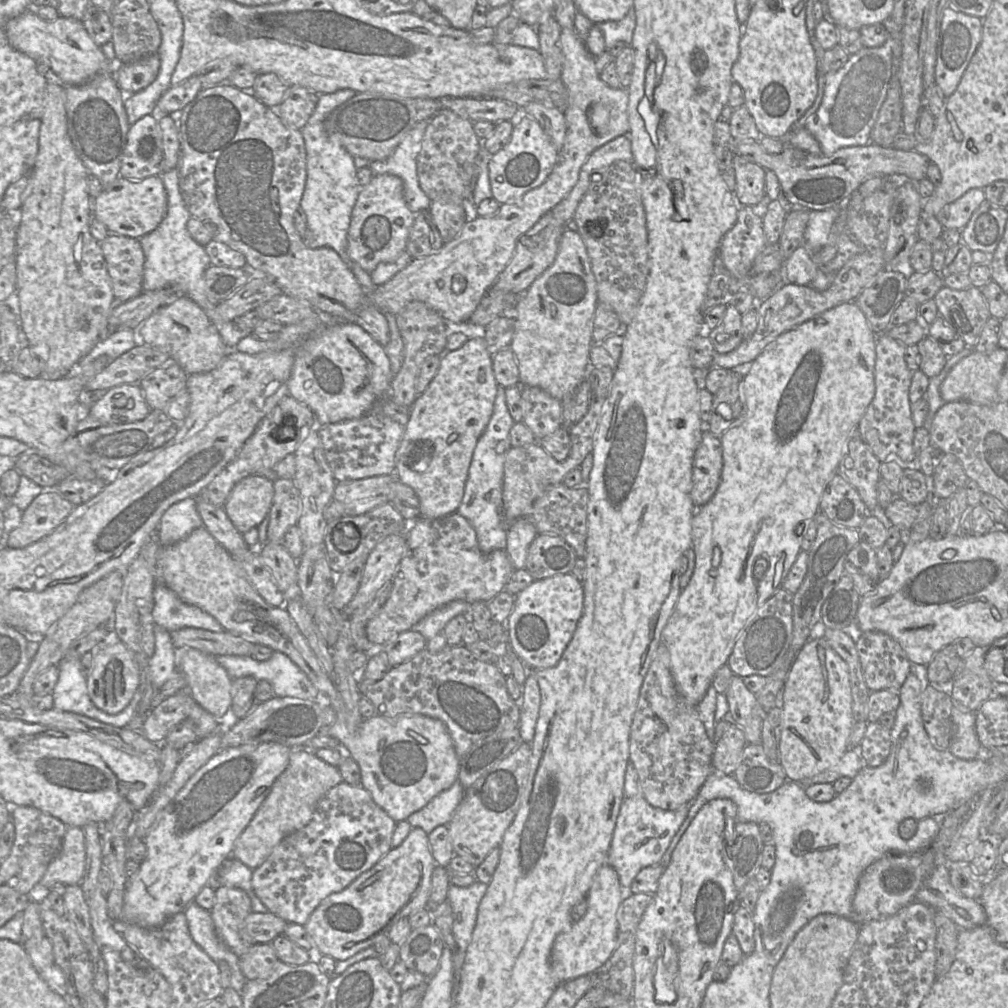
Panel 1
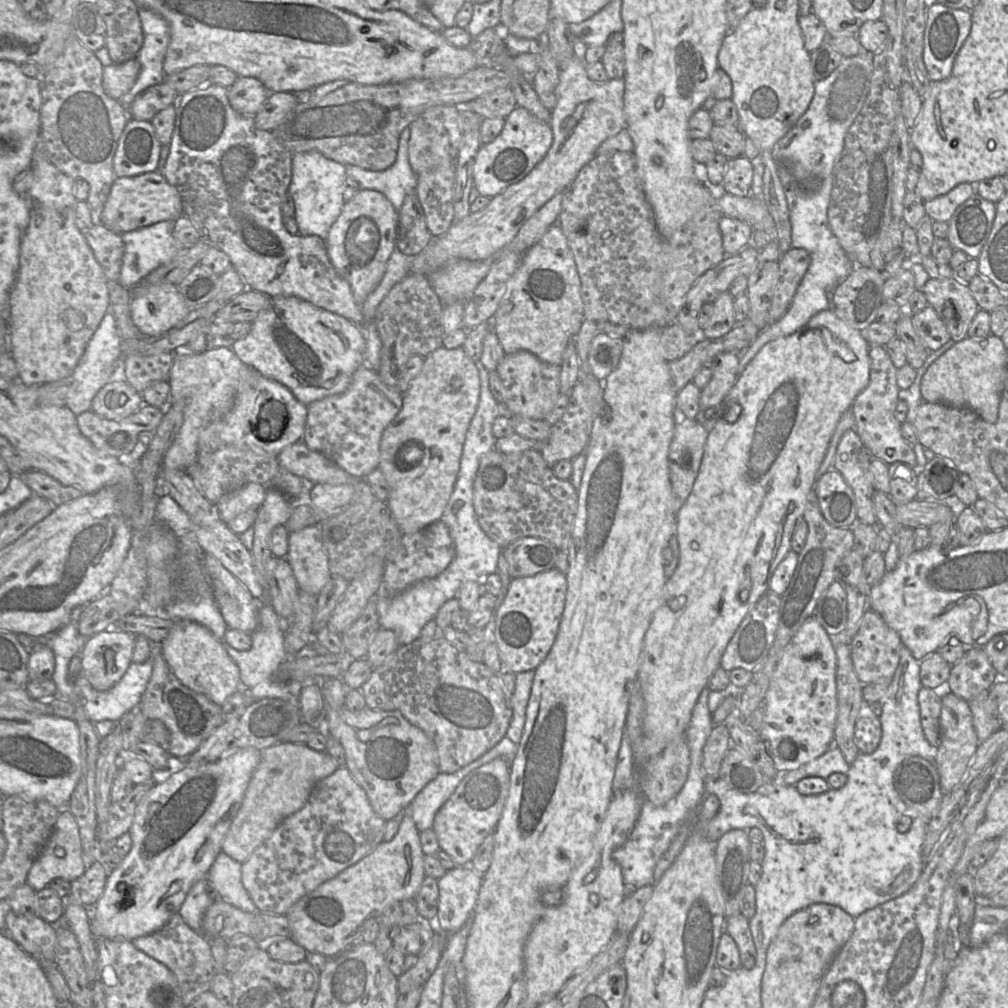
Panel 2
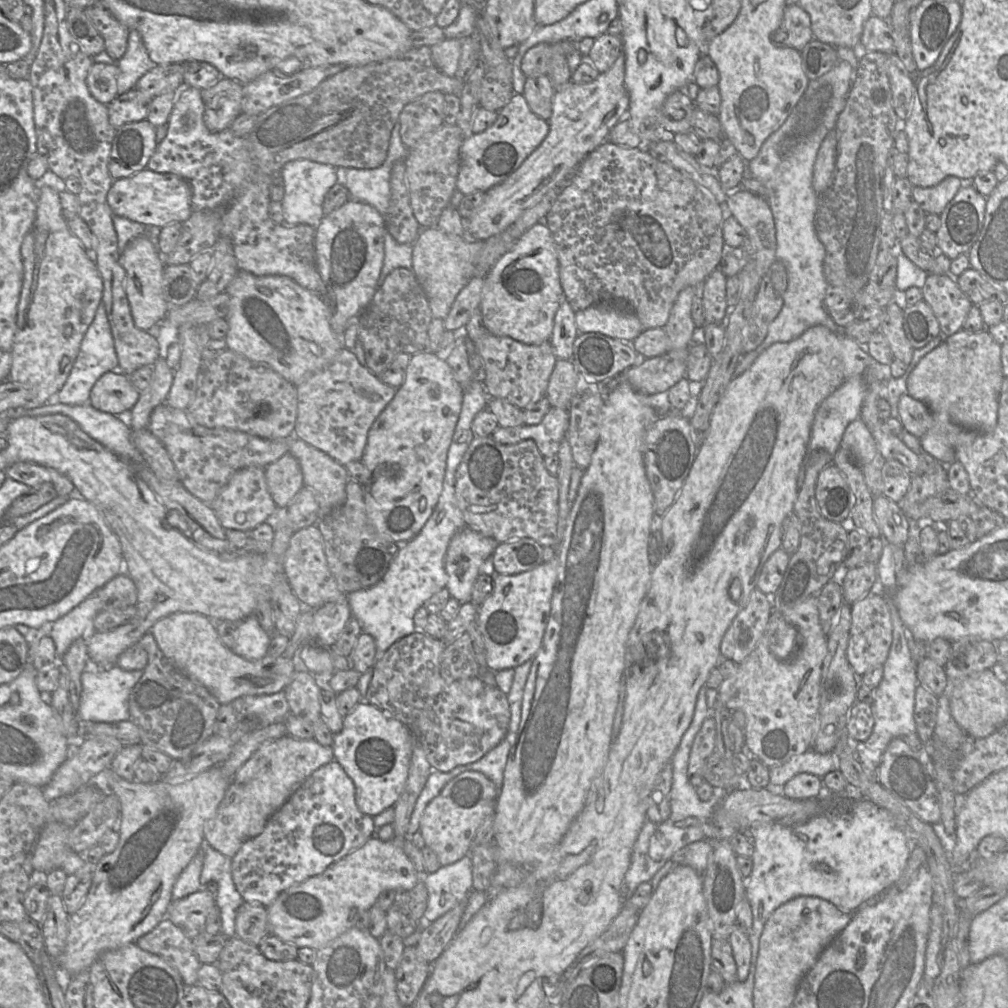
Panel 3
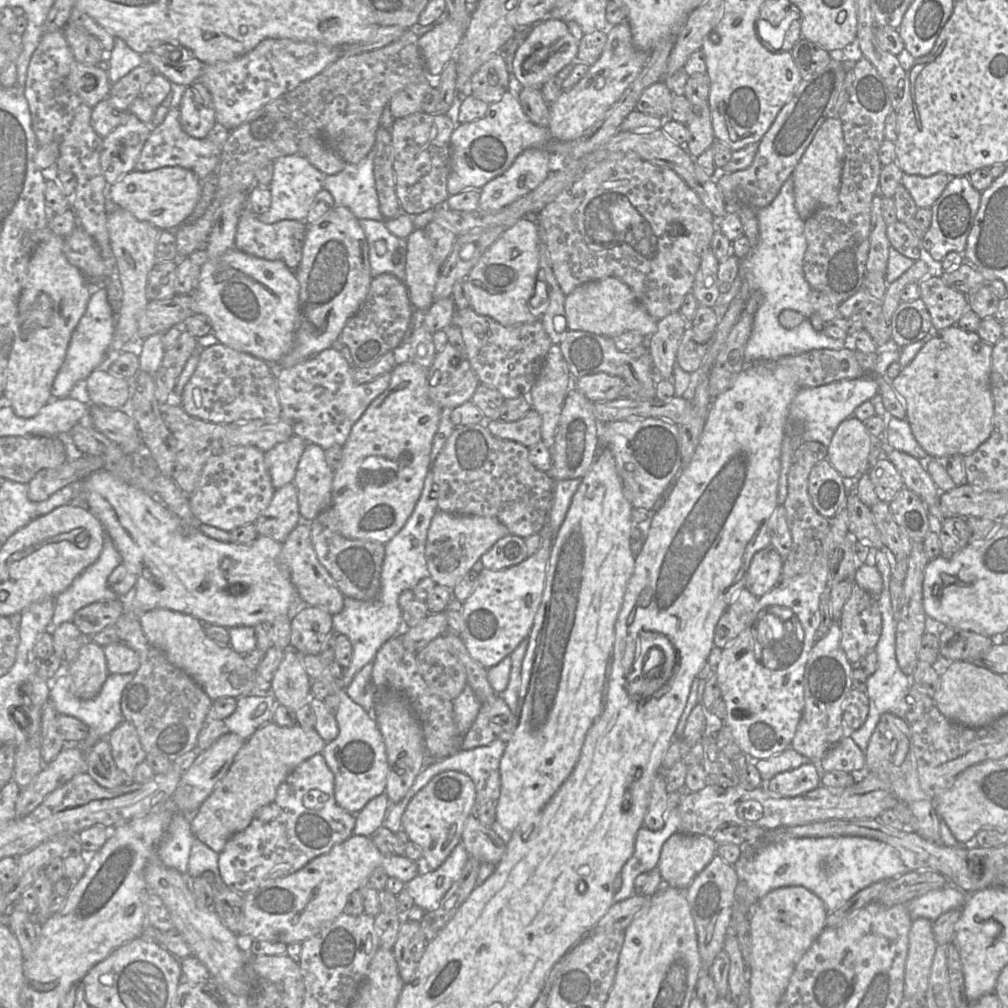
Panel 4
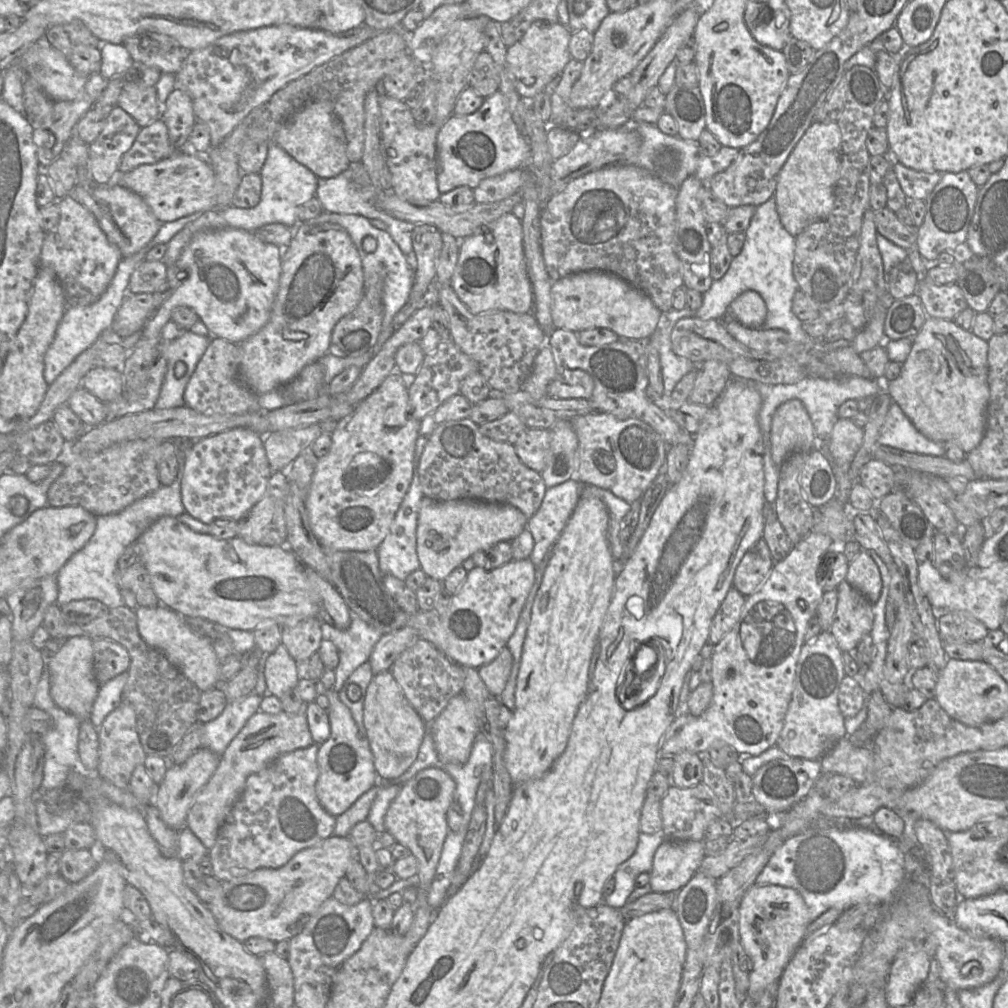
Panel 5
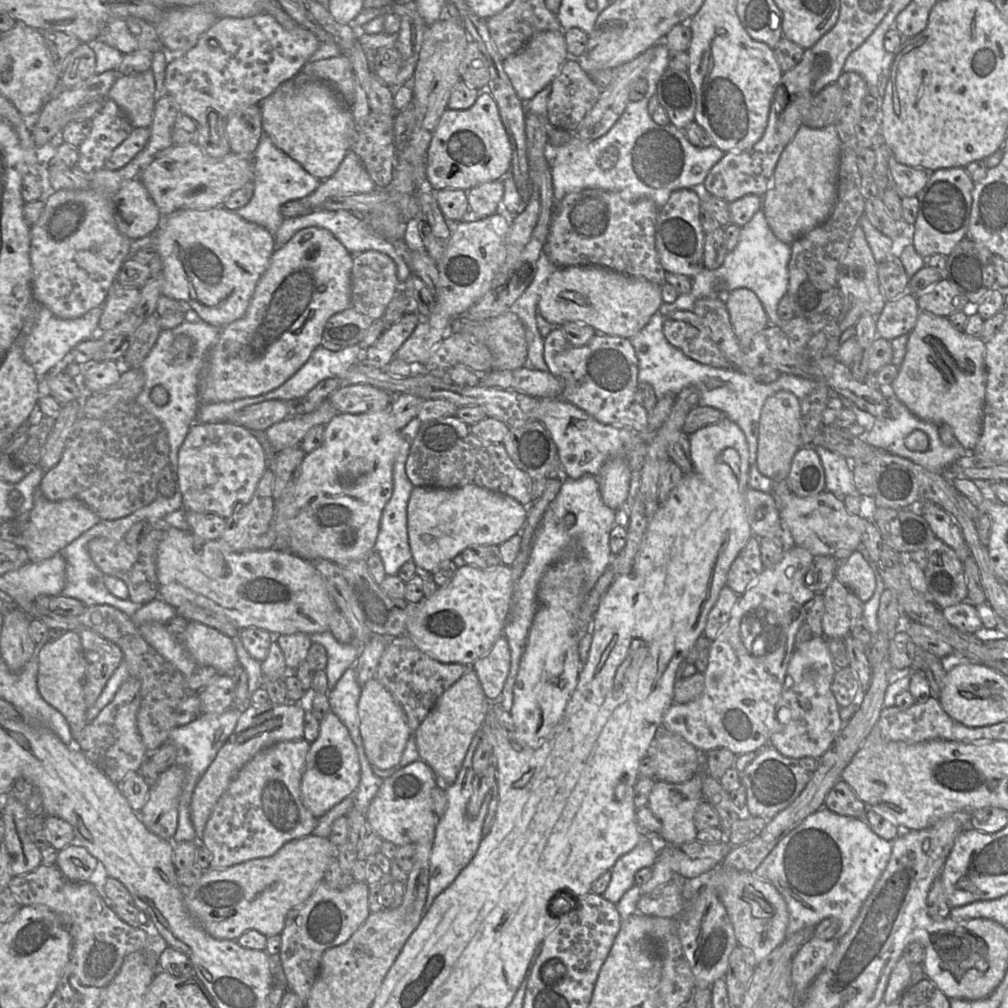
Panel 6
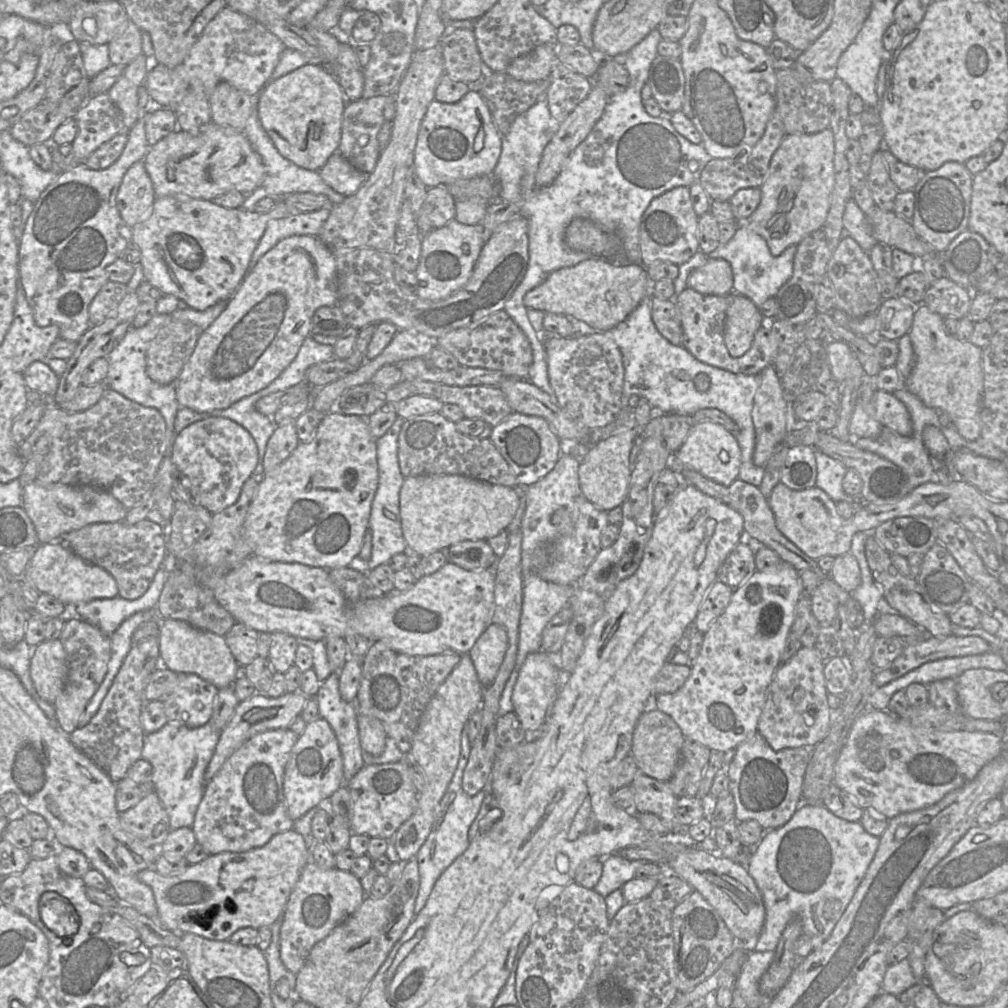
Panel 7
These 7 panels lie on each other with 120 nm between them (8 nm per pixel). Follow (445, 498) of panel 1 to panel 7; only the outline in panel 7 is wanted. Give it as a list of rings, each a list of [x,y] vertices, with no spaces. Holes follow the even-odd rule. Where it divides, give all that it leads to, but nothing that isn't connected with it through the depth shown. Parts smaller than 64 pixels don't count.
[[[326,413],[312,441],[300,442],[287,459],[269,473],[264,473],[244,522],[244,537],[252,555],[326,570],[347,568],[359,555],[378,487],[377,438],[370,432],[368,417]]]

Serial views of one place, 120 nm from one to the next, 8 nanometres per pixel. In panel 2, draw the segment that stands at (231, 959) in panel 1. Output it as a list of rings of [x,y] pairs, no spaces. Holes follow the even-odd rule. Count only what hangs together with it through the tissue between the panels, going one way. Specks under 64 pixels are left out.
[[[207,877],[197,880],[189,889],[179,914],[185,923],[194,931],[203,934],[202,923],[207,908],[212,903],[206,892]]]

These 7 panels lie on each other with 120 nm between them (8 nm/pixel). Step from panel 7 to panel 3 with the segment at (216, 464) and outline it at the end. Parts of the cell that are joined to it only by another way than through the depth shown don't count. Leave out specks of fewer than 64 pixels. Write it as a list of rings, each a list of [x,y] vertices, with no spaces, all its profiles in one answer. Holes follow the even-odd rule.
[[[249,466],[237,471],[210,506],[224,529],[244,532],[267,522],[277,507],[267,487],[265,469],[258,466]]]

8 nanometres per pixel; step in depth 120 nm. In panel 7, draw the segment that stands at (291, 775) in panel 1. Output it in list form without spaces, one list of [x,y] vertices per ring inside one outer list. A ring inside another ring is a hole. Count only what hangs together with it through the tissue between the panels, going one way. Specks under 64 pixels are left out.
[[[257,691],[251,697],[240,701],[230,721],[220,732],[219,741],[205,771],[204,788],[221,769],[225,761],[248,739],[269,730],[289,729],[292,721],[297,716],[300,716],[305,706],[305,702],[310,697],[313,696],[304,696],[301,692],[289,692],[277,698],[270,698]]]

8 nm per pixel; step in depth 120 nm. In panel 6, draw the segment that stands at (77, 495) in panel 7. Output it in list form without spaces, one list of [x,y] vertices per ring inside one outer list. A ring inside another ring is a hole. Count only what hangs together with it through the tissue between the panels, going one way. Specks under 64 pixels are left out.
[[[40,487],[35,491],[33,507],[29,512],[26,543],[30,561],[42,561],[61,552],[82,533],[102,520],[94,511],[77,499],[50,501],[44,497]]]

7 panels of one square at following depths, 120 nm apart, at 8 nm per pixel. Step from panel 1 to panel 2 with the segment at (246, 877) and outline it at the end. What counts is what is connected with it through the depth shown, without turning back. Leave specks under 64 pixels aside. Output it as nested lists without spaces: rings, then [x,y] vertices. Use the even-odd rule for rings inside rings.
[[[224,852],[217,855],[208,872],[207,881],[224,902],[245,912],[259,912],[242,883],[241,863]]]

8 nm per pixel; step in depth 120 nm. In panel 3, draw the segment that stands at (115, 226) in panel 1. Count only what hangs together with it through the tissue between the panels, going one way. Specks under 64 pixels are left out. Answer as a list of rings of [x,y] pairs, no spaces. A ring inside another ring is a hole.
[[[149,169],[114,180],[107,202],[112,213],[142,225],[163,228],[170,224],[182,224],[193,213],[191,188],[186,180],[171,174],[157,173]]]

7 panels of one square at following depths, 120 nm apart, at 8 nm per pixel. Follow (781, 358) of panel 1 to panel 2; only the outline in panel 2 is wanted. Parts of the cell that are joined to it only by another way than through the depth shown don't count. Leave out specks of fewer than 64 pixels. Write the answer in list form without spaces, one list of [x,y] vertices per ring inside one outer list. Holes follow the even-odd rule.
[[[832,308],[813,316],[809,322],[793,334],[779,337],[766,343],[742,371],[727,400],[727,406],[739,408],[740,414],[734,421],[722,417],[709,430],[703,459],[693,489],[680,507],[676,515],[676,537],[680,549],[680,559],[677,568],[670,577],[663,594],[663,603],[653,613],[651,623],[644,637],[644,643],[639,659],[637,682],[645,702],[645,717],[643,722],[644,749],[649,758],[655,758],[675,739],[681,739],[686,734],[693,708],[704,688],[720,666],[722,655],[733,637],[738,626],[751,607],[769,590],[768,582],[773,572],[791,549],[791,538],[795,523],[803,515],[807,499],[812,493],[817,481],[817,472],[825,456],[830,439],[835,431],[842,414],[852,408],[857,395],[864,390],[870,378],[869,343],[861,336],[860,331],[850,327],[841,320]],[[744,592],[742,602],[738,596]]]

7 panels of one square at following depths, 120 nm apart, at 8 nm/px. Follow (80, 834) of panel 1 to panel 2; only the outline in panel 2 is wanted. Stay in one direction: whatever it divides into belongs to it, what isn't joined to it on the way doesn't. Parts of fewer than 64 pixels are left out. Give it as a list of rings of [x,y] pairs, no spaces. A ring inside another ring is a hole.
[[[64,808],[59,810],[54,830],[29,870],[27,884],[38,892],[48,887],[50,881],[55,878],[62,878],[71,883],[84,873],[87,866],[88,861],[83,854],[78,824],[68,808]]]

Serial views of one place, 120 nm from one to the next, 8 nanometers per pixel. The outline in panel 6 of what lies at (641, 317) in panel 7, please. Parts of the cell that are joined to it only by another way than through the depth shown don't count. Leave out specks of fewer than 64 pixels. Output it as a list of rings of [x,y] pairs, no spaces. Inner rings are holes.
[[[659,310],[652,315],[645,327],[630,339],[630,342],[638,358],[639,382],[650,384],[658,400],[669,394],[677,395],[686,387],[695,386],[700,392],[699,406],[711,406],[720,410],[725,417],[740,427],[749,448],[748,486],[757,491],[772,492],[774,481],[762,475],[757,467],[757,444],[762,407],[768,397],[781,390],[791,392],[801,400],[811,393],[816,381],[781,373],[774,382],[760,383],[737,369],[716,368],[692,360],[667,341],[663,333],[663,315]]]

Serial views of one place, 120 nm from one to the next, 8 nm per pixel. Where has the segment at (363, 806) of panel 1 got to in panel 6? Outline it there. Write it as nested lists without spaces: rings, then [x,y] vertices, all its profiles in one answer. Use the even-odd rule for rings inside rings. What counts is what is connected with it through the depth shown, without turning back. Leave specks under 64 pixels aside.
[[[305,739],[277,742],[248,761],[215,805],[201,844],[210,853],[210,868],[226,869],[274,855],[285,843],[312,834],[315,818],[301,800],[301,779],[310,743]]]

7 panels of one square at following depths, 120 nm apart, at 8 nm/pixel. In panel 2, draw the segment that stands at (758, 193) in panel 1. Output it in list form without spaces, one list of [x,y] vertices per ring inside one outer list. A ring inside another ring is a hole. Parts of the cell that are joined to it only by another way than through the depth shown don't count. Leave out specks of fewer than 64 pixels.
[[[746,157],[729,159],[721,184],[723,194],[748,196],[751,193],[753,165]]]

